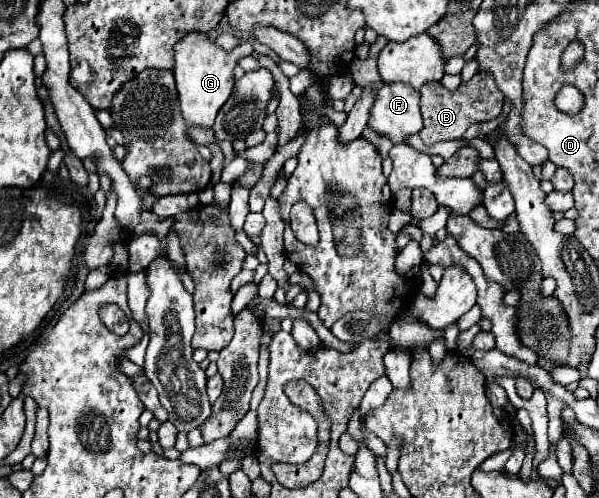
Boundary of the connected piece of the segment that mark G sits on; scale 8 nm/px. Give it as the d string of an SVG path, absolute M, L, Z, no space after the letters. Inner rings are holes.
M193 31L185 35L177 45L175 45L175 81L177 81L177 91L179 91L179 105L181 113L187 119L189 125L197 127L211 127L215 121L217 111L221 105L229 99L233 91L233 69L239 63L241 57L251 55L253 47L249 43L241 43L233 51L225 51L215 45L215 41L199 31Z

